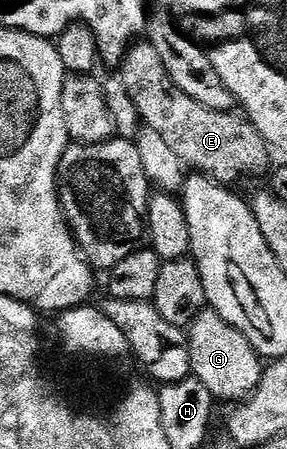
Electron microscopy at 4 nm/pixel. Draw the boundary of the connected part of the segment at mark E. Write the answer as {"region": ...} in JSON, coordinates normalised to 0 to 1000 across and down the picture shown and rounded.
{"region":[[[512,87],[463,98],[432,120],[411,169],[425,185],[439,185],[453,220],[467,220],[491,272],[551,292],[659,379],[711,388],[763,412],[822,416],[833,403],[892,394],[930,372],[937,334],[861,261],[822,247],[732,247],[732,238],[676,229],[648,203],[620,203],[620,194],[606,194],[606,176],[578,167],[578,149],[564,149],[551,114],[537,114]]]}

